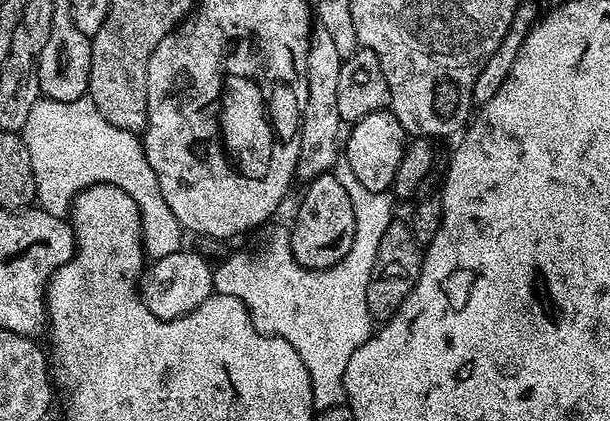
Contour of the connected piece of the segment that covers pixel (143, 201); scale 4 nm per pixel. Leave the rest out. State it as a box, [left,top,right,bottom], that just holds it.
[20,96,183,260]

